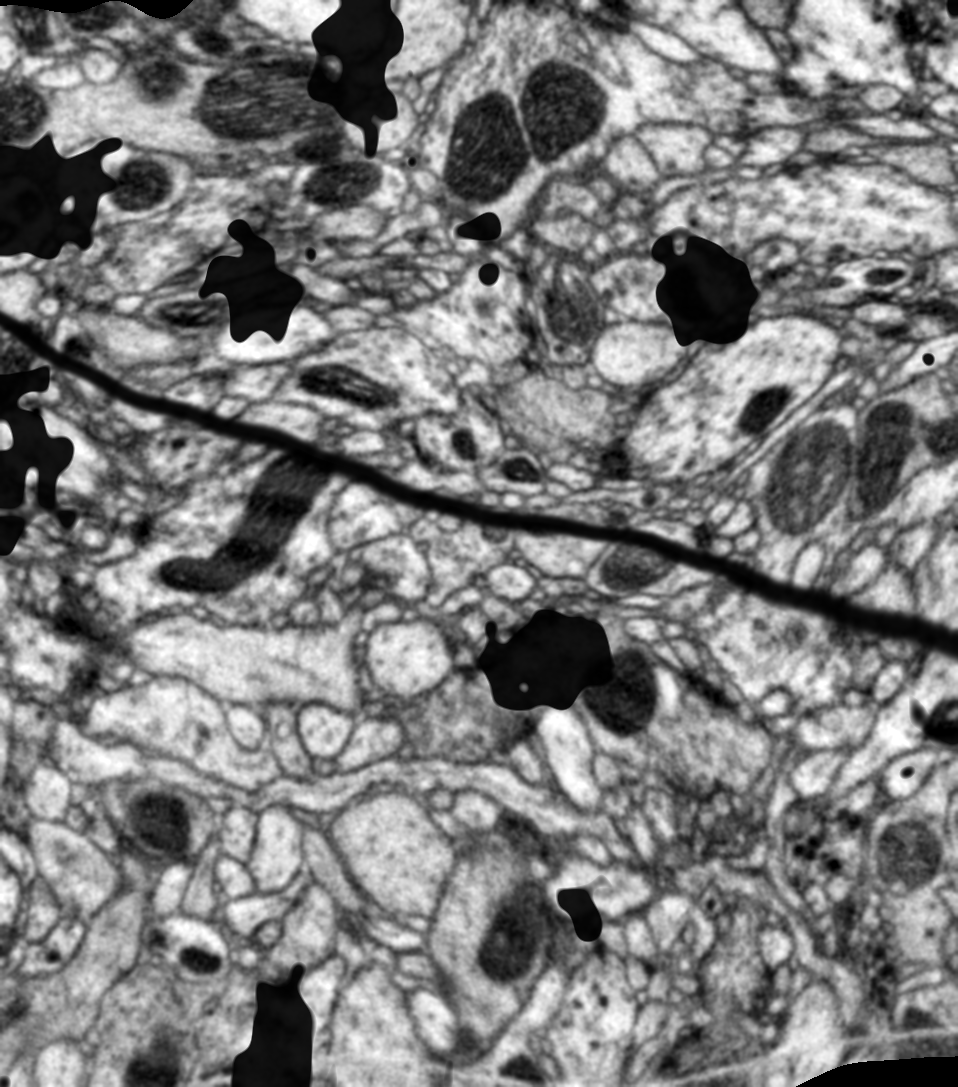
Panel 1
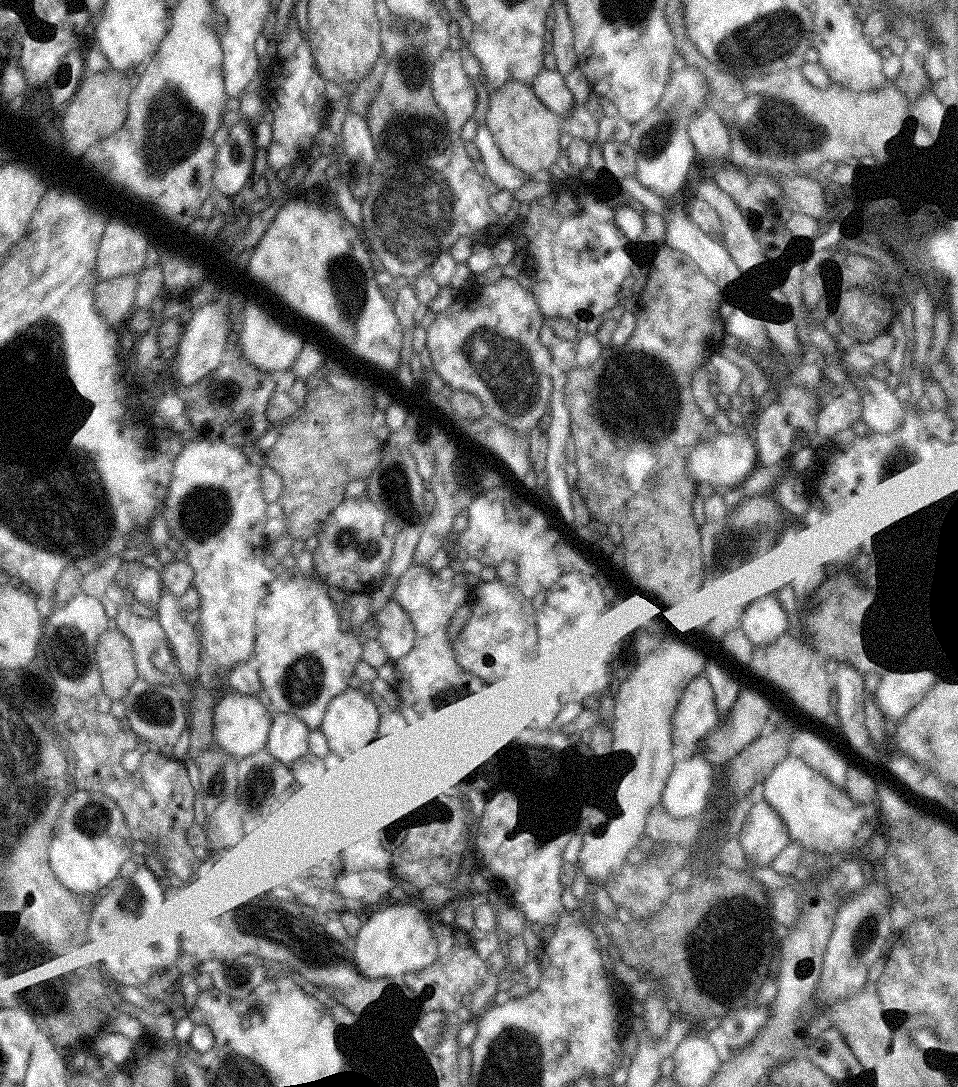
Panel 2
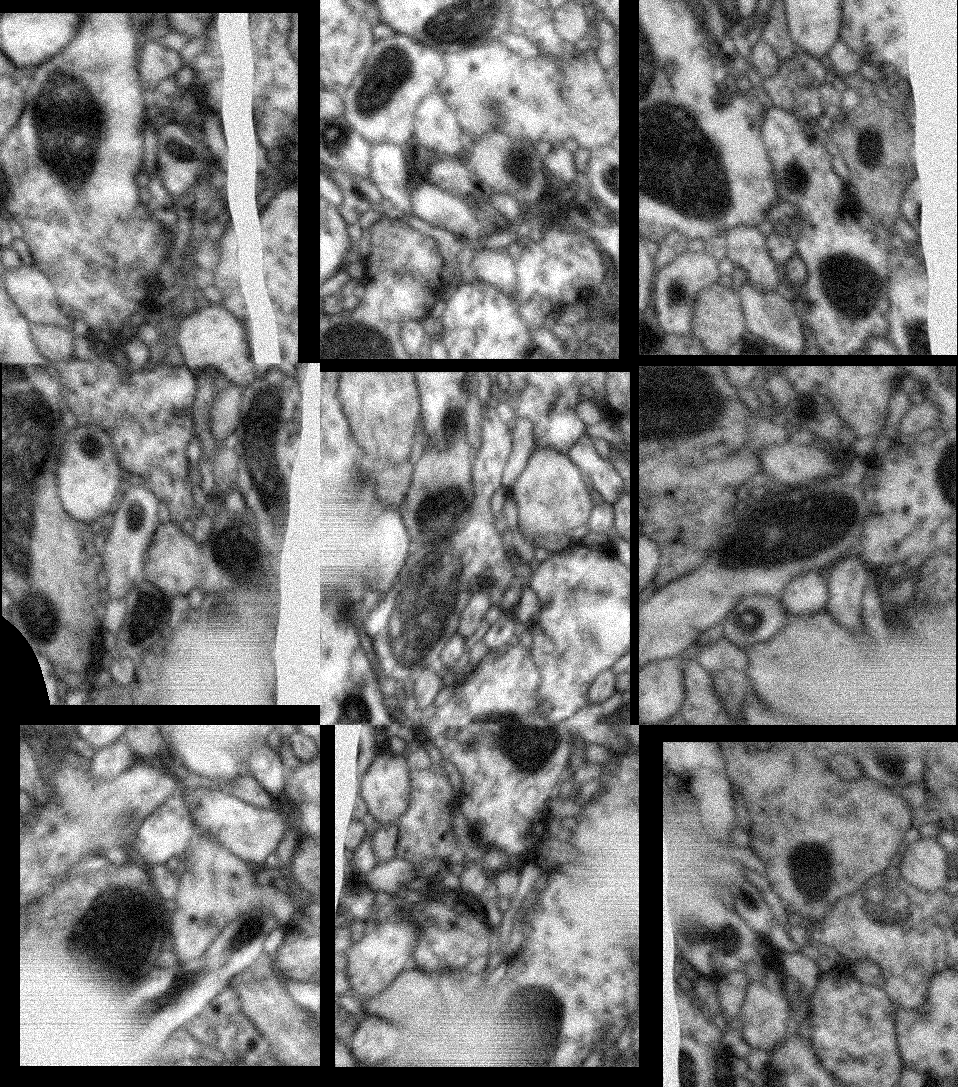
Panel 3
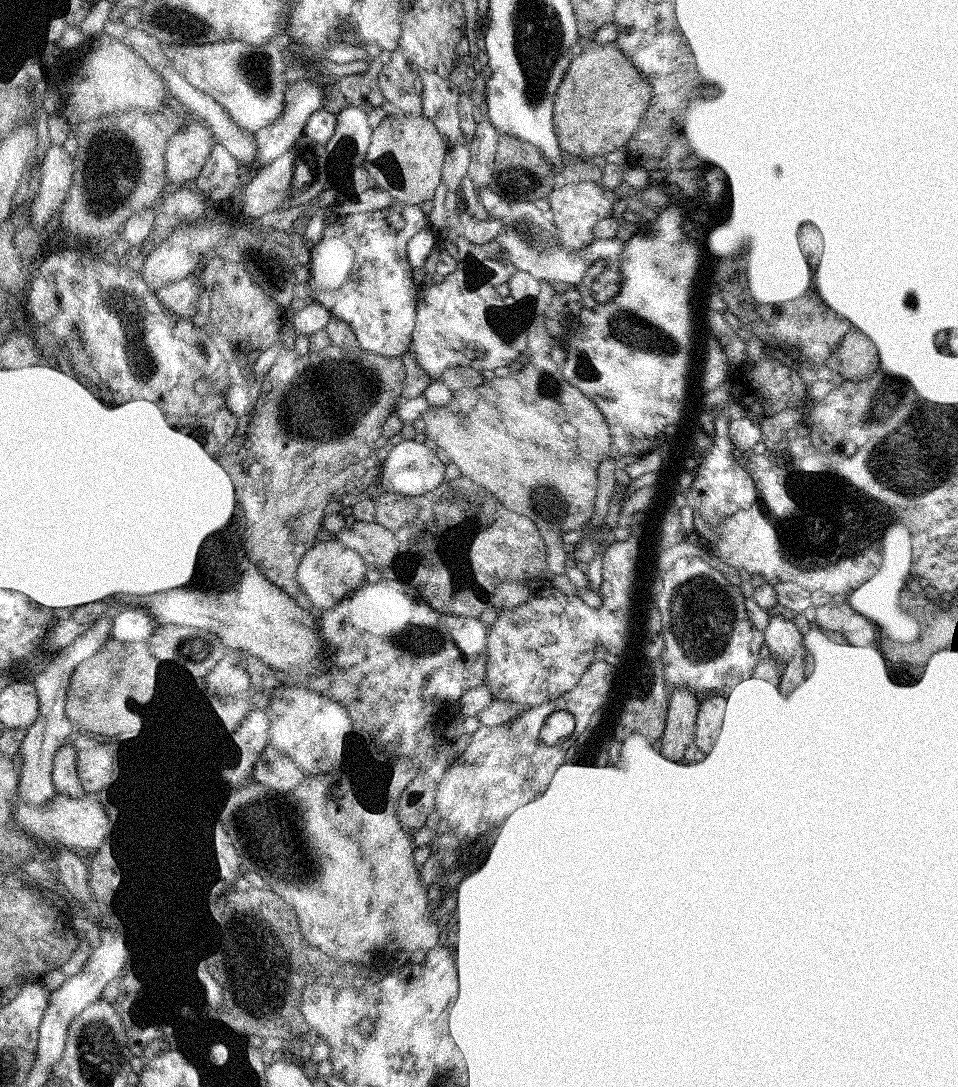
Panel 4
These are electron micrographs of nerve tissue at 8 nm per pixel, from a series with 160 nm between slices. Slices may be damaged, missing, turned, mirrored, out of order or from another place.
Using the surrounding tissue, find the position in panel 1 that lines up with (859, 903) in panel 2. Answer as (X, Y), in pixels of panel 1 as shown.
(198, 938)

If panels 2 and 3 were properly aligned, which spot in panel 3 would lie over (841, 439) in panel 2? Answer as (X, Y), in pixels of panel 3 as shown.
(916, 445)

